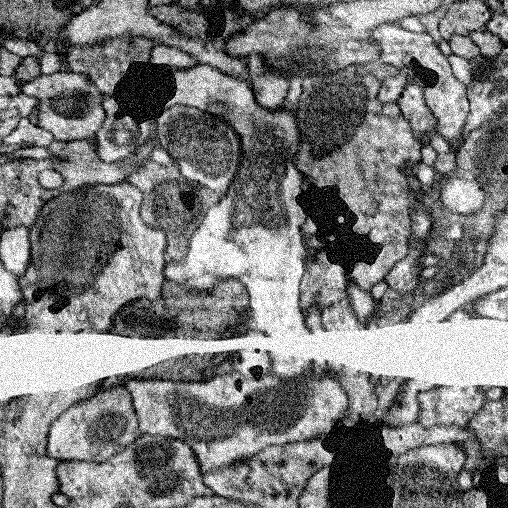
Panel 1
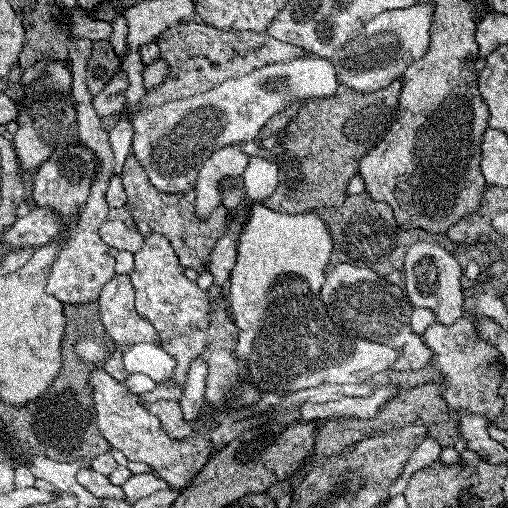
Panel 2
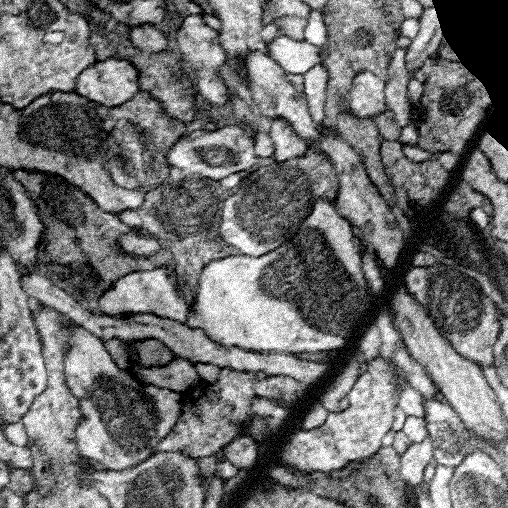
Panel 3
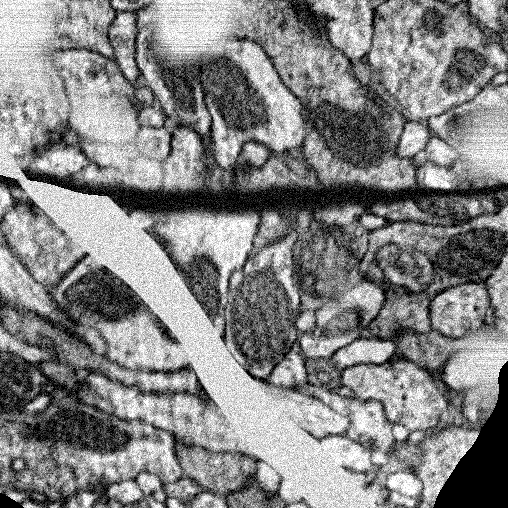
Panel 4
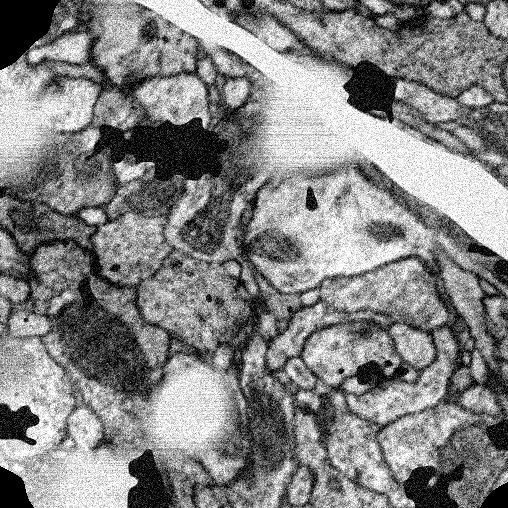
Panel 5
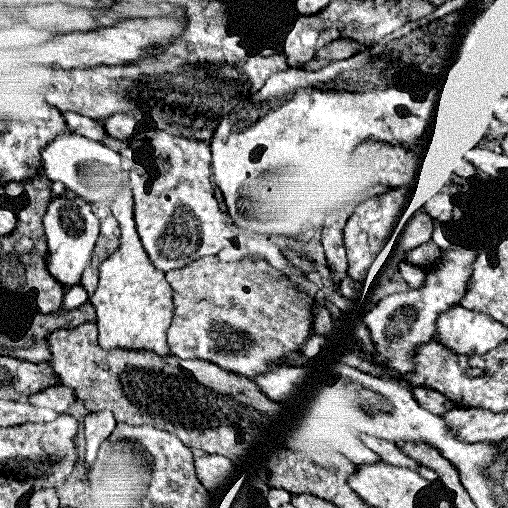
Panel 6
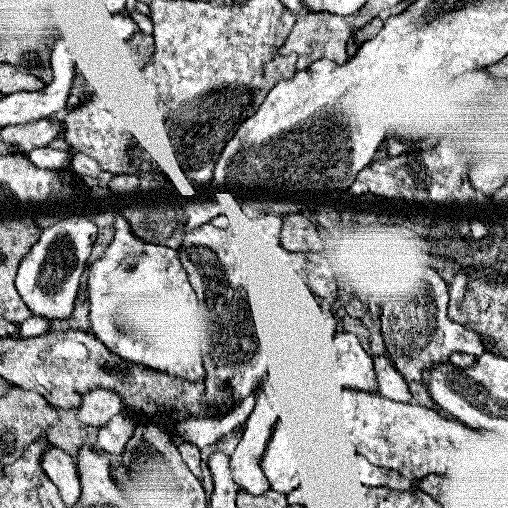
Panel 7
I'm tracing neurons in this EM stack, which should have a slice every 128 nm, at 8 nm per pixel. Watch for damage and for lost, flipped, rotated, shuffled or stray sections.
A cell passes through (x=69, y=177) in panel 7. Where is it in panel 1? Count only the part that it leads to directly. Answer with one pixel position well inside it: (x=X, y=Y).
(x=27, y=133)

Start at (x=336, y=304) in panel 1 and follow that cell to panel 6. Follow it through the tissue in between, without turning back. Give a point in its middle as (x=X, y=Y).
(x=333, y=229)

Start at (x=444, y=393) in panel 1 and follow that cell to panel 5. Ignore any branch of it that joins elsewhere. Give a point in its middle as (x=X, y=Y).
(x=259, y=490)

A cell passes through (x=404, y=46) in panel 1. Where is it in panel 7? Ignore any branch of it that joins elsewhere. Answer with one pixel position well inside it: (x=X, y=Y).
(x=414, y=328)

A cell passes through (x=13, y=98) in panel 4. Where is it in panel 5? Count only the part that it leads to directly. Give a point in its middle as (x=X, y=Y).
(x=450, y=460)

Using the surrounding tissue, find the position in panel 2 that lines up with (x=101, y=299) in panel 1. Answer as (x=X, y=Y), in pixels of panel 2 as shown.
(x=397, y=134)

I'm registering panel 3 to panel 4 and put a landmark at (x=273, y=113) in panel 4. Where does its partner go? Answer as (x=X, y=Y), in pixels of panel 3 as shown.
(x=107, y=393)

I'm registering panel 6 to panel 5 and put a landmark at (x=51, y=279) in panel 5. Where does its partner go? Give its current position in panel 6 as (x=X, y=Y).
(x=97, y=366)

